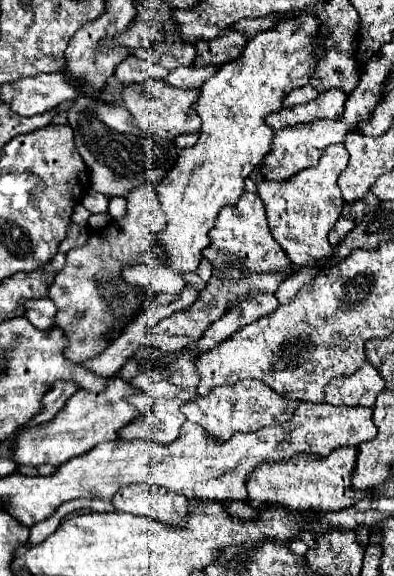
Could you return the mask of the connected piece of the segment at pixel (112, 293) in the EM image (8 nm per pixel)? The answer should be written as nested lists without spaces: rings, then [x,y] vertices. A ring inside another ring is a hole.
[[[144,183],[132,189],[126,197],[128,211],[122,219],[112,221],[108,227],[90,235],[86,245],[68,251],[64,269],[56,275],[52,287],[48,289],[48,299],[56,305],[54,325],[64,331],[68,337],[68,347],[64,349],[64,357],[74,363],[84,363],[86,359],[102,353],[108,345],[102,345],[102,333],[108,333],[110,327],[118,325],[114,321],[114,313],[110,309],[118,309],[122,313],[122,327],[126,317],[138,309],[136,289],[130,289],[124,281],[118,281],[118,269],[130,265],[138,253],[154,253],[162,257],[162,247],[156,245],[154,237],[166,227],[166,217],[158,205],[158,197],[154,185]]]

